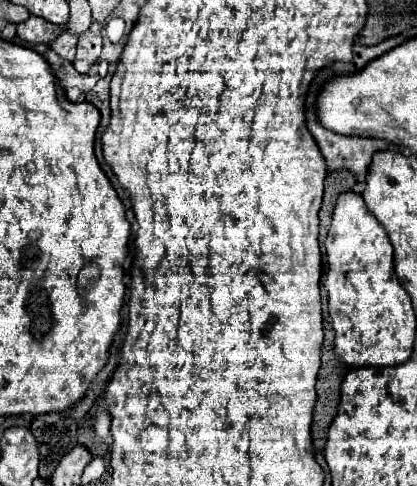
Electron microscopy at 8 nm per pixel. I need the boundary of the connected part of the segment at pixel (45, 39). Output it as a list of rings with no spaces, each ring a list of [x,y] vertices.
[[[29,17],[17,25],[17,35],[29,43],[53,43],[61,35],[61,27],[53,25],[41,17]]]

